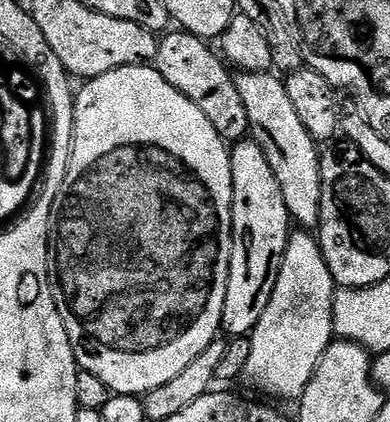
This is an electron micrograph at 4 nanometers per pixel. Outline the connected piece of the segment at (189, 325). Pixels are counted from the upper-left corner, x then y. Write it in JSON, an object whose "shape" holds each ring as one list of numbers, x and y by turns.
{"shape":[[122,66,96,76,83,87,74,96,72,149,62,186,52,204,54,236,60,239,54,244,54,295,58,314,62,314,62,326,66,326,66,334,74,350,77,369,84,374,89,372,98,383,109,388,109,393,143,398,158,390,158,386,166,386,170,378,178,378,178,374,182,374,182,370,186,370,186,366,190,366,190,362,194,362,194,358,198,358,198,354,202,354,202,350,221,335,222,306,226,302,232,249,232,153,218,130,210,126,210,118,206,118,206,114,202,114,186,94,174,90,155,66]]}

